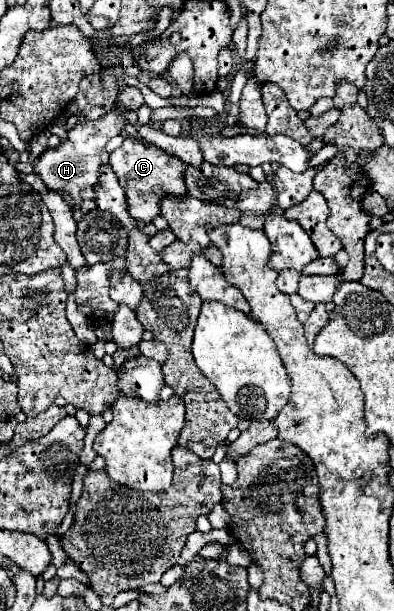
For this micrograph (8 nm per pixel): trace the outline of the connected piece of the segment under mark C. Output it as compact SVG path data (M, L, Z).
M128 135L124 143L116 151L112 151L110 167L116 173L120 187L124 187L126 191L128 211L136 221L150 223L160 213L160 199L164 195L186 195L186 185L184 185L186 163L180 163L180 159L176 159L174 155L160 151L160 147L146 145L136 137Z

